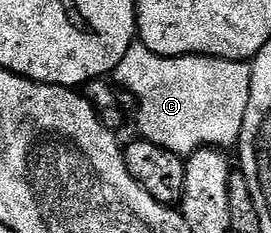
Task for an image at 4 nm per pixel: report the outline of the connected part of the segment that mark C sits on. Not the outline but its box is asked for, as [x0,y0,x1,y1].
[116,43,252,159]

